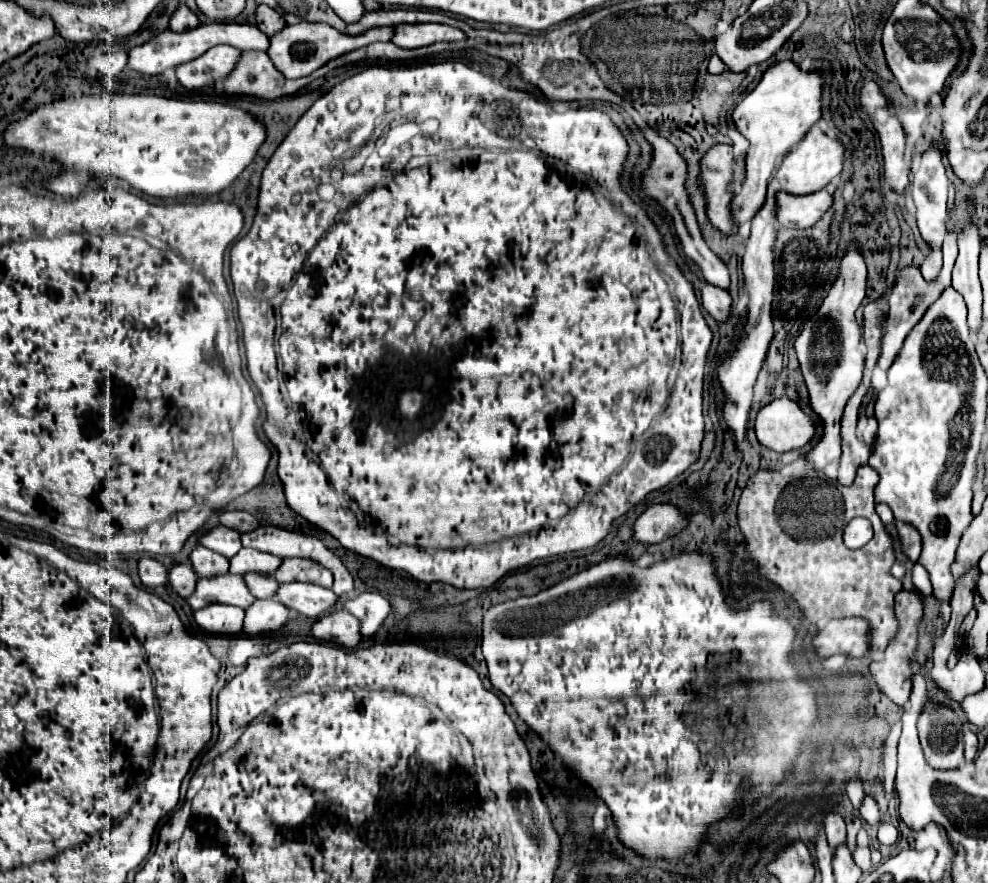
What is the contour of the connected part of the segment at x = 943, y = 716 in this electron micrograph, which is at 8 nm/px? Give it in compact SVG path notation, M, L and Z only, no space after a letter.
M927 700L925 710L917 720L919 740L927 762L933 768L959 768L963 758L963 730L965 720L949 706Z

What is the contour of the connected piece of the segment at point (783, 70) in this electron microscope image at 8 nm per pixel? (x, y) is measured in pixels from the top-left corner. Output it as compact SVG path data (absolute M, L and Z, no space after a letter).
M785 60L769 66L761 82L737 104L733 112L733 122L737 130L751 142L747 152L747 172L743 190L733 198L733 212L737 220L747 222L765 202L767 184L777 164L777 158L787 154L793 144L797 144L807 130L821 118L821 72L801 70L795 62Z

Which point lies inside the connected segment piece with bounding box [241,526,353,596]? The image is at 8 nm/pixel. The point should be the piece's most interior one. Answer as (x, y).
(278, 541)

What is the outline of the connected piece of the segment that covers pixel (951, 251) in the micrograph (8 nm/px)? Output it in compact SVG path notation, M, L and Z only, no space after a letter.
M950 231L946 233L942 244L942 249L944 250L943 264L945 264L945 270L943 270L943 272L947 272L947 270L951 270L951 275L952 275L954 263L958 255L956 232Z

